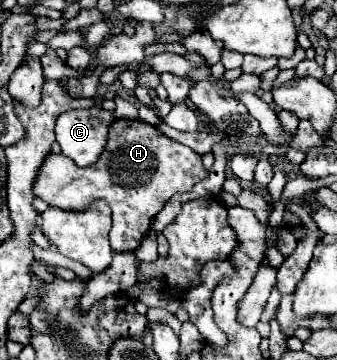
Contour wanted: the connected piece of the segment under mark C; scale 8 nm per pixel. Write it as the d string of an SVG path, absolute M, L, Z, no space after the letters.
M100 105L88 109L74 109L56 119L56 141L66 157L78 167L88 167L98 161L106 145L108 127L114 115Z

